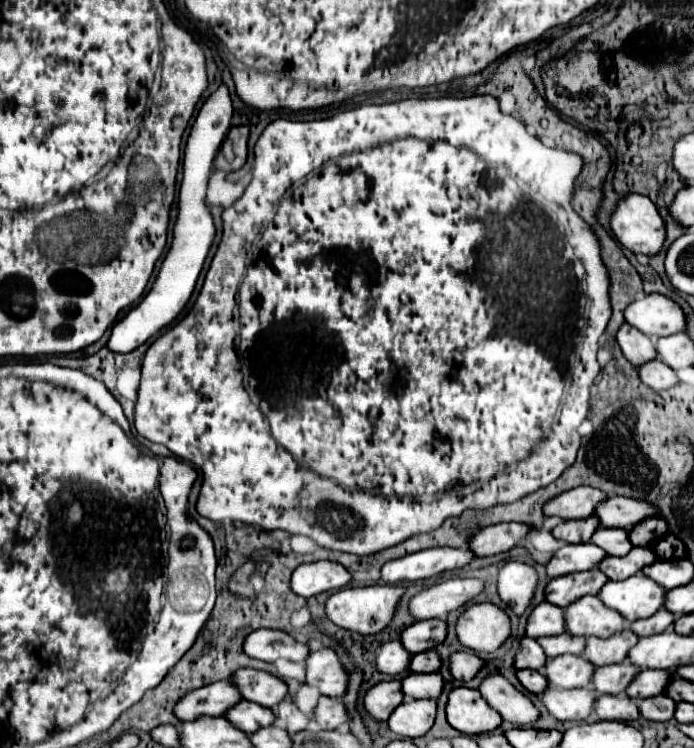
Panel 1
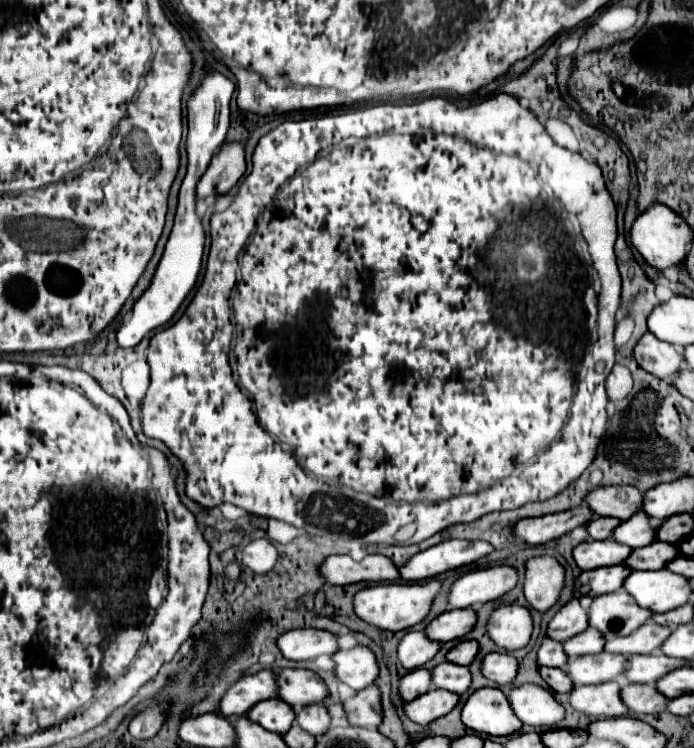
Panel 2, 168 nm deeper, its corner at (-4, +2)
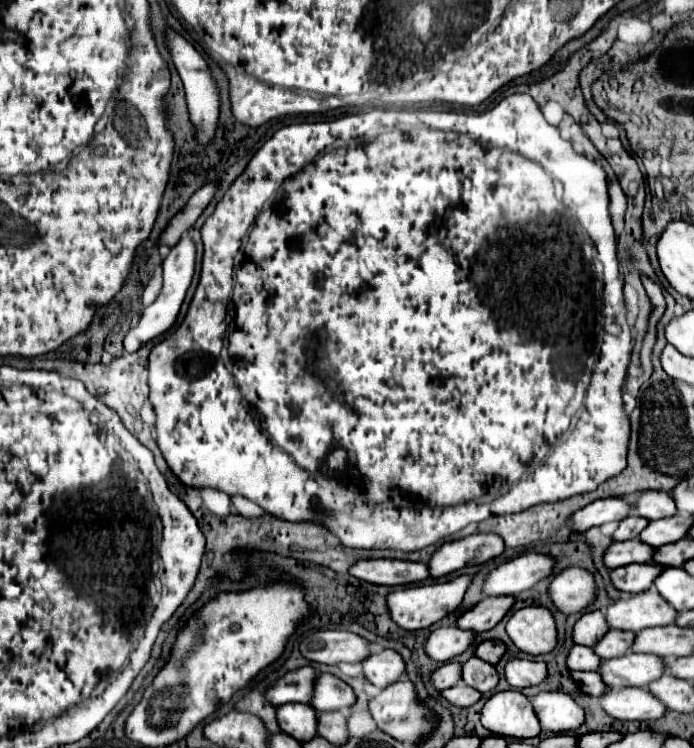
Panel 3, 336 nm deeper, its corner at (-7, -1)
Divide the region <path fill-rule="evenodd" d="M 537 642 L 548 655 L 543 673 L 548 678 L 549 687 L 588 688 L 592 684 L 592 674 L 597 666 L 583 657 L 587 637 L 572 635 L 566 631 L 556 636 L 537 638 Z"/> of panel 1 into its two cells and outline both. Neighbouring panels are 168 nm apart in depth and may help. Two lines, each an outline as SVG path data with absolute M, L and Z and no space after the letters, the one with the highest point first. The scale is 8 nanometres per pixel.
M566 631L564 634L556 636L537 638L537 642L542 646L544 653L548 655L549 659L562 654L583 655L587 637L572 635Z
M562 654L549 658L543 673L549 687L560 689L588 688L597 666L583 655Z

